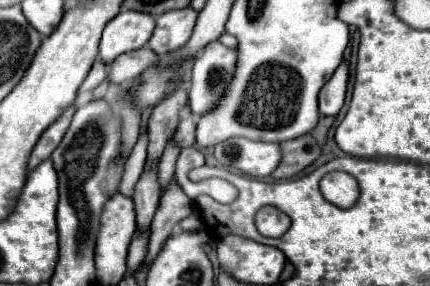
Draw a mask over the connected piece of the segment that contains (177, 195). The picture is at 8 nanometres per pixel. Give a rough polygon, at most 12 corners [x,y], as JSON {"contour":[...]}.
{"contour":[[172,180],[152,220],[144,266],[160,254],[192,200]]}

